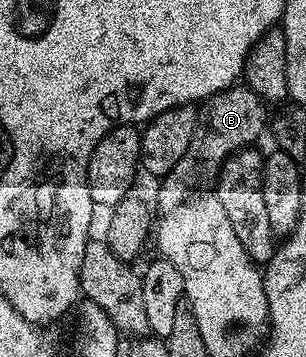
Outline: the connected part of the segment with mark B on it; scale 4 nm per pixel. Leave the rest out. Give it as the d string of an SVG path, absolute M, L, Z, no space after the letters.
M244 83L233 85L204 102L197 114L195 135L191 135L191 143L183 154L183 159L179 159L179 163L175 163L175 167L160 182L161 190L157 193L156 208L161 208L161 211L174 209L188 201L194 191L204 190L201 189L204 185L212 186L221 173L221 164L232 153L252 146L256 142L253 140L264 129L266 132L265 109L266 102Z

